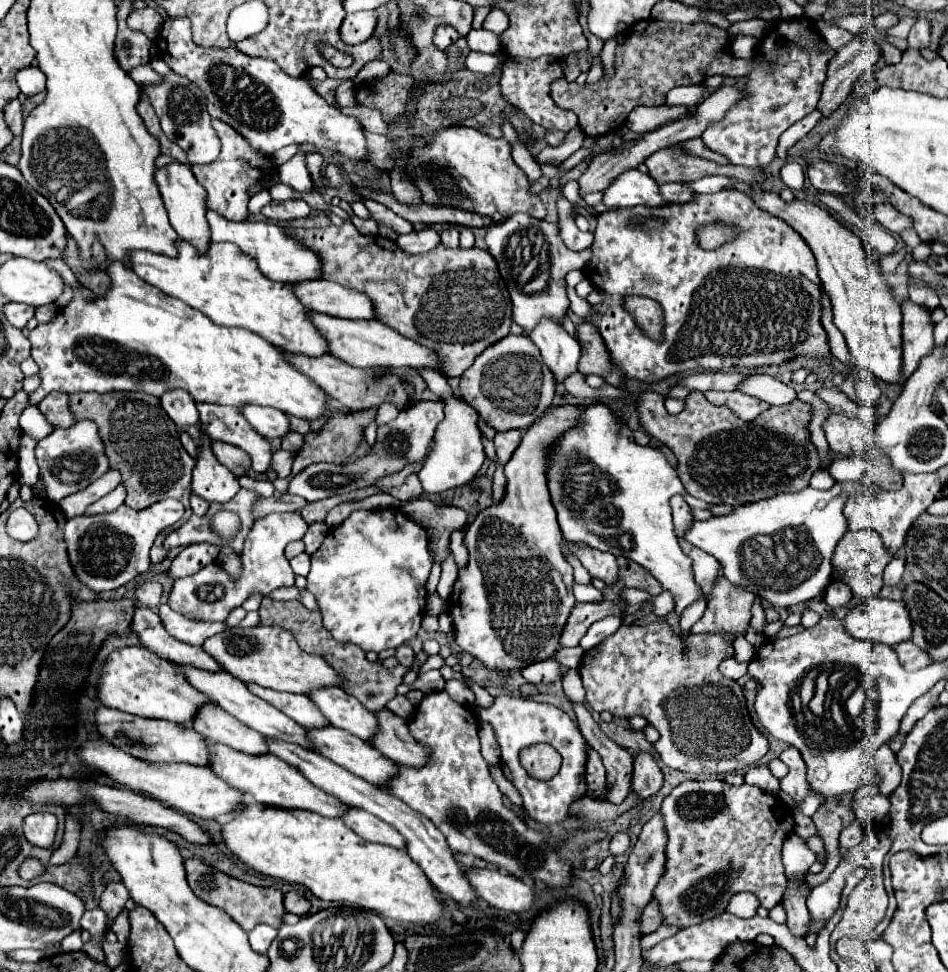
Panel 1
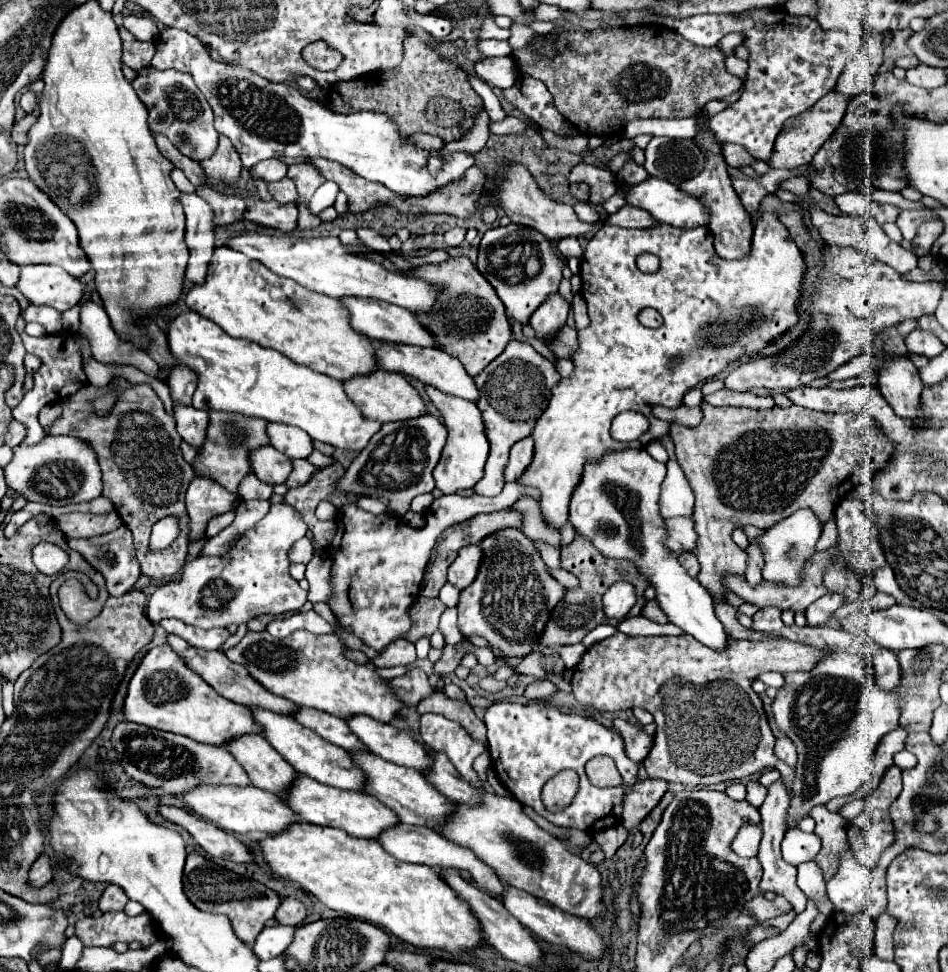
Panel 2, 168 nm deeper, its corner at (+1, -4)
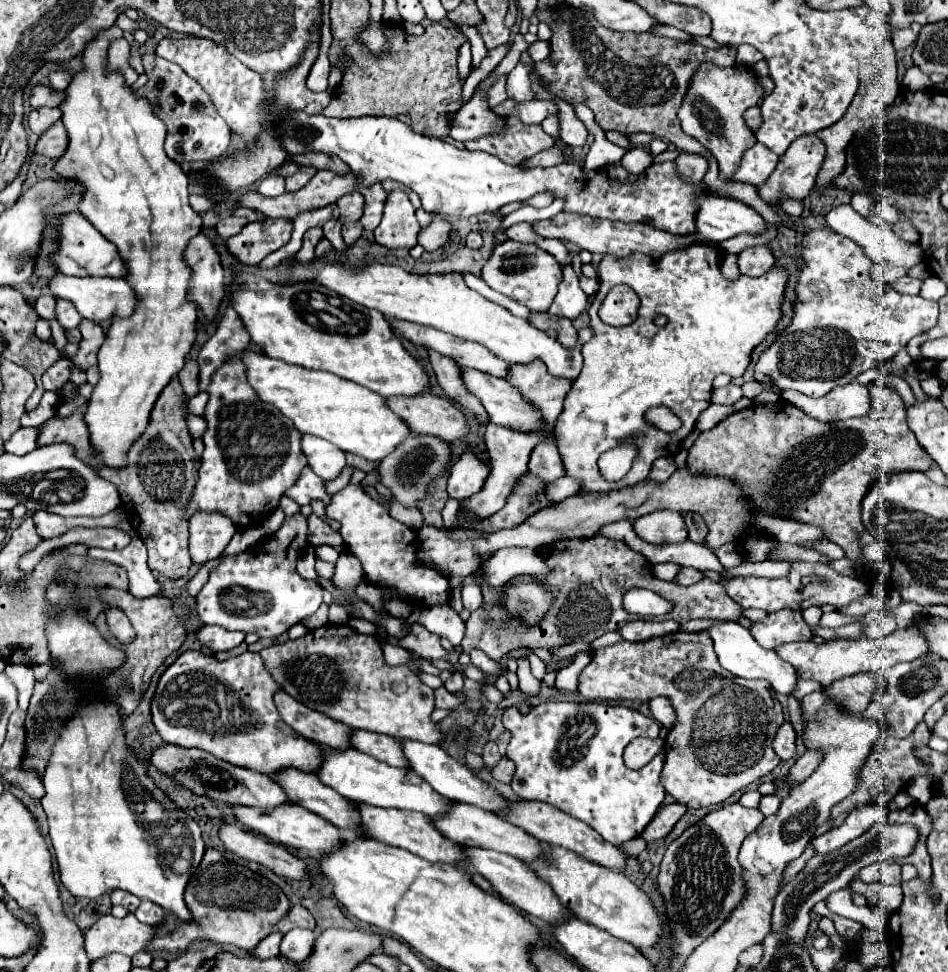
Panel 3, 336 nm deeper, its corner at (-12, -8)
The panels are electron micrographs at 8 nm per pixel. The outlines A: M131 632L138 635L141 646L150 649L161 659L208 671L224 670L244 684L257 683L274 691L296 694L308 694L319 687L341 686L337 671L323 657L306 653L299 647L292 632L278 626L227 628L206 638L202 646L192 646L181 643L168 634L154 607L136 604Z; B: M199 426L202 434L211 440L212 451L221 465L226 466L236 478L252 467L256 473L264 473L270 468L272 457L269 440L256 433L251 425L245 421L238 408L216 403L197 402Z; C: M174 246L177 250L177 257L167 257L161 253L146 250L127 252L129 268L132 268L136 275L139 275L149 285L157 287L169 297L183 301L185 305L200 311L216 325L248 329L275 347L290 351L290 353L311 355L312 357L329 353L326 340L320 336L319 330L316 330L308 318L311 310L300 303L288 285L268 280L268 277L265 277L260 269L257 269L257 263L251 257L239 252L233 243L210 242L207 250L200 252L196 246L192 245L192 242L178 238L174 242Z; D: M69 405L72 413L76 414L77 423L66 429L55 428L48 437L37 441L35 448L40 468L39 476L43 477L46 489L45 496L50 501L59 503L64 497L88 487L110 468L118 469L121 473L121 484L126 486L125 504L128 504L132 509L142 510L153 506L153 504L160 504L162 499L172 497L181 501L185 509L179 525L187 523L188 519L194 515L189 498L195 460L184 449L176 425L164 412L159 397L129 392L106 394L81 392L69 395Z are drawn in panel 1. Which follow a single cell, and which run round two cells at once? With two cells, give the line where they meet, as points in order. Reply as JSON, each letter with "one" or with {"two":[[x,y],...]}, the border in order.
{"A":{"two":[[201,646],[211,658],[222,669]]},"B":{"two":[[211,441],[222,440],[238,446],[248,456],[251,466]]},"C":"one","D":{"two":[[77,420],[89,418],[95,424],[110,467]]}}

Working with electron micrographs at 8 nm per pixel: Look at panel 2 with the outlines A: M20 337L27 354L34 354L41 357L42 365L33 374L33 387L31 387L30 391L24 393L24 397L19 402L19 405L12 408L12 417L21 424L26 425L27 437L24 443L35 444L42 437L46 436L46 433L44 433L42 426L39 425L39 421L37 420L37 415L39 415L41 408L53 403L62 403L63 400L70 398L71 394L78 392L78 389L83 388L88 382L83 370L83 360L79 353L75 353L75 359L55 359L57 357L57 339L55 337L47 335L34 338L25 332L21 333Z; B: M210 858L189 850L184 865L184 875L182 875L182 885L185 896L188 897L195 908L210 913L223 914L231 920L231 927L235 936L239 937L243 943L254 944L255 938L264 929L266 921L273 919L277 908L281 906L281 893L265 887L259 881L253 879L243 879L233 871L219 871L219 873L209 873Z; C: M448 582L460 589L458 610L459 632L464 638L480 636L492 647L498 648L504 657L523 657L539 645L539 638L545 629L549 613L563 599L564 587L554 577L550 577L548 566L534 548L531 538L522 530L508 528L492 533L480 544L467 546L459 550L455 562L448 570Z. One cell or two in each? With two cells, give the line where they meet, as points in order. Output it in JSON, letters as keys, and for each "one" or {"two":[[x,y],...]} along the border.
{"A":"one","B":"one","C":{"two":[[480,544],[483,557],[476,577],[465,588],[460,590]]}}

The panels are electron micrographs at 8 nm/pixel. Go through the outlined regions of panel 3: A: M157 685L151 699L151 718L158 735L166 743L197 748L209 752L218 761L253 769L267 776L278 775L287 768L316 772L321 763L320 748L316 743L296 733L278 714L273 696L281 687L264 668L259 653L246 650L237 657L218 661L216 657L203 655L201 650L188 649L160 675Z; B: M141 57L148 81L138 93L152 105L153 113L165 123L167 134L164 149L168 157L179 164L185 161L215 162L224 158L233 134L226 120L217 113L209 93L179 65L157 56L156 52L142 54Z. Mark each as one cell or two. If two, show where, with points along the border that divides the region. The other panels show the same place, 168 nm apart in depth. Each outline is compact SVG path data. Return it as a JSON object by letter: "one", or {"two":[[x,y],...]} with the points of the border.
{"A":"one","B":"one"}

